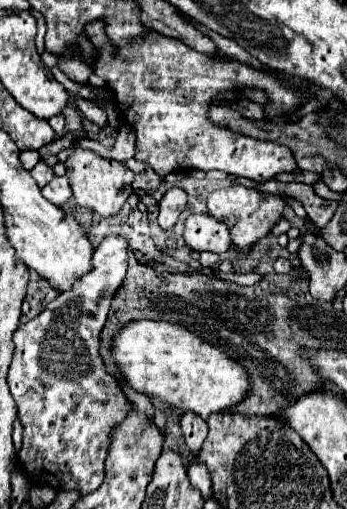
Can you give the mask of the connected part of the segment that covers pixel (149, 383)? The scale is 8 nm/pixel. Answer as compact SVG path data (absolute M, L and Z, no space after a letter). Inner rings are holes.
M129 321L113 337L111 357L119 379L131 389L159 397L181 411L193 411L204 420L211 413L231 409L249 391L249 377L237 361L185 327L165 321Z

